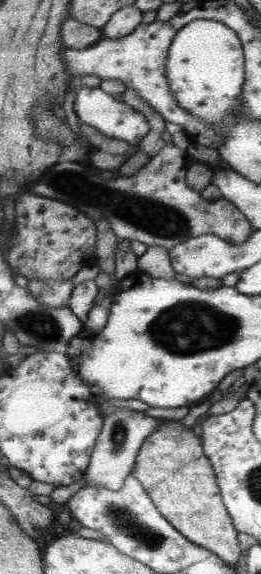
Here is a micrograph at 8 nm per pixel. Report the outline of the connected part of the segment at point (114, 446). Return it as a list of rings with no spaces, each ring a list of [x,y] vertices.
[[[120,408],[116,412],[106,415],[106,428],[102,431],[93,461],[84,480],[84,486],[96,483],[112,490],[120,490],[126,484],[126,479],[135,472],[137,462],[144,442],[156,434],[169,420],[148,416],[146,411]]]

